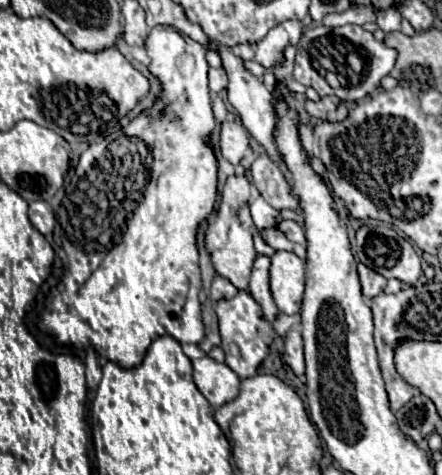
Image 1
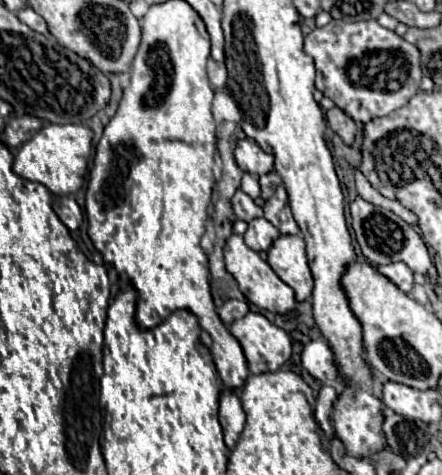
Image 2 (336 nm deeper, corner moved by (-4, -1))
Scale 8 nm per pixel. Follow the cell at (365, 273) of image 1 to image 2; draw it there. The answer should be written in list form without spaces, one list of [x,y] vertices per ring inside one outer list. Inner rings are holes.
[[[396,262],[396,264],[388,264],[388,266],[378,266],[376,268],[382,276],[386,276],[388,280],[392,280],[404,294],[410,294],[414,280],[412,280],[412,270],[404,264],[404,262]]]

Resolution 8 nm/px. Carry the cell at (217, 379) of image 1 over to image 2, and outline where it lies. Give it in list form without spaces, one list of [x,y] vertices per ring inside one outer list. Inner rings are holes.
[[[224,388],[220,394],[220,424],[224,430],[224,442],[232,450],[234,444],[238,442],[238,434],[244,428],[246,414],[242,408],[242,402],[234,390]]]

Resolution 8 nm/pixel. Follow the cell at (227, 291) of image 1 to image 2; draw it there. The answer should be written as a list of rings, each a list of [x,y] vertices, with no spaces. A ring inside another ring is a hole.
[[[226,300],[220,308],[220,318],[224,324],[230,324],[248,314],[248,304],[242,300]]]

